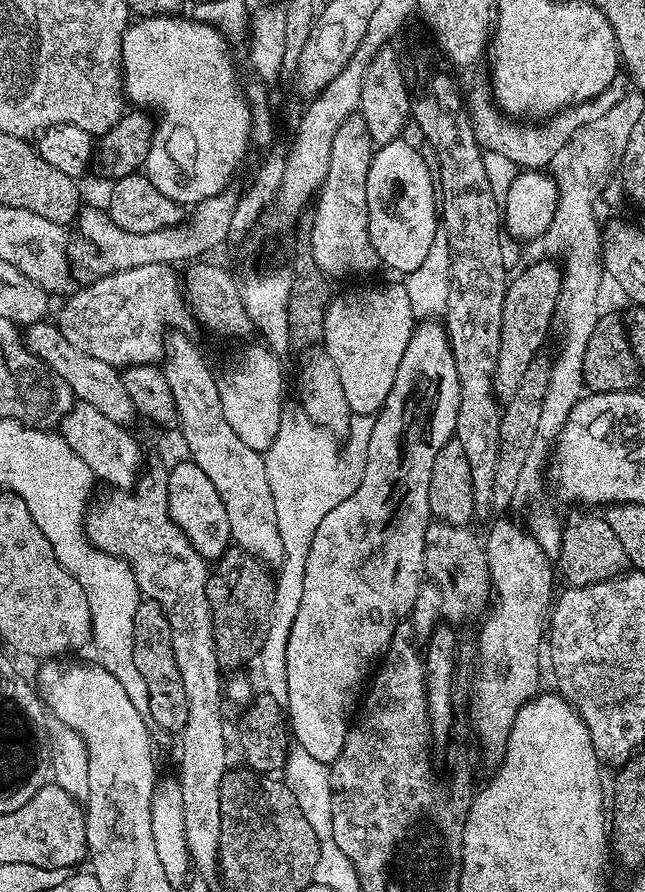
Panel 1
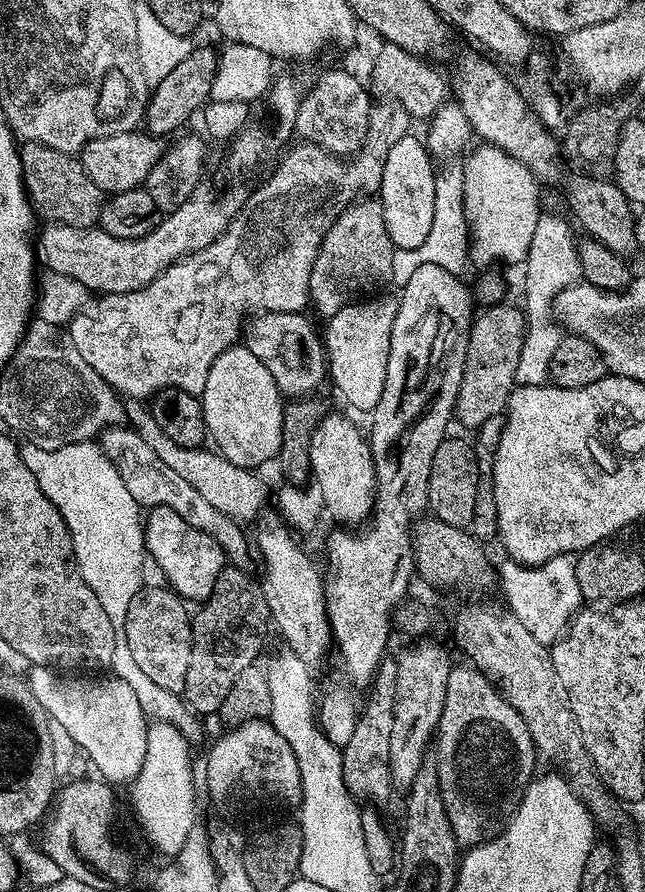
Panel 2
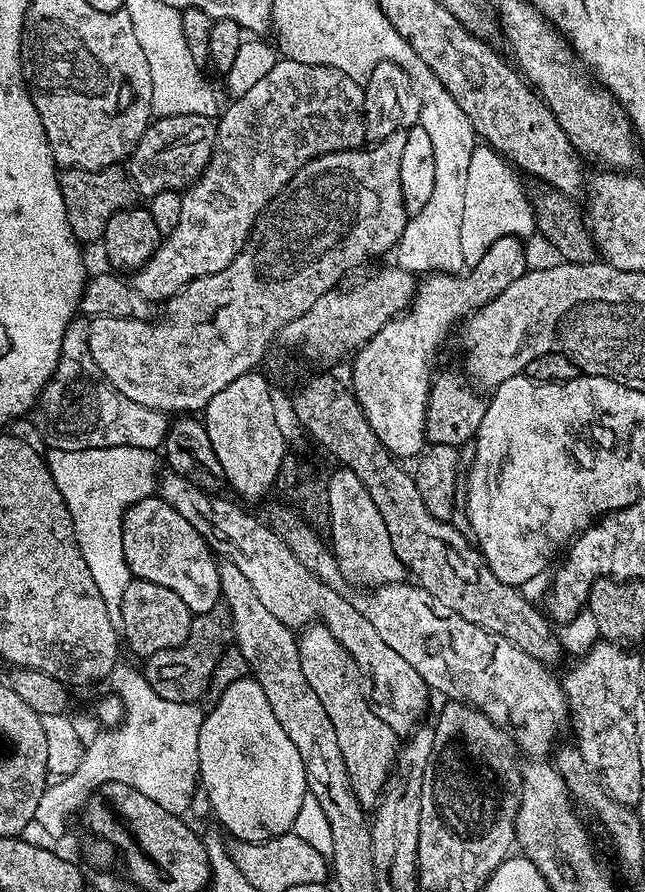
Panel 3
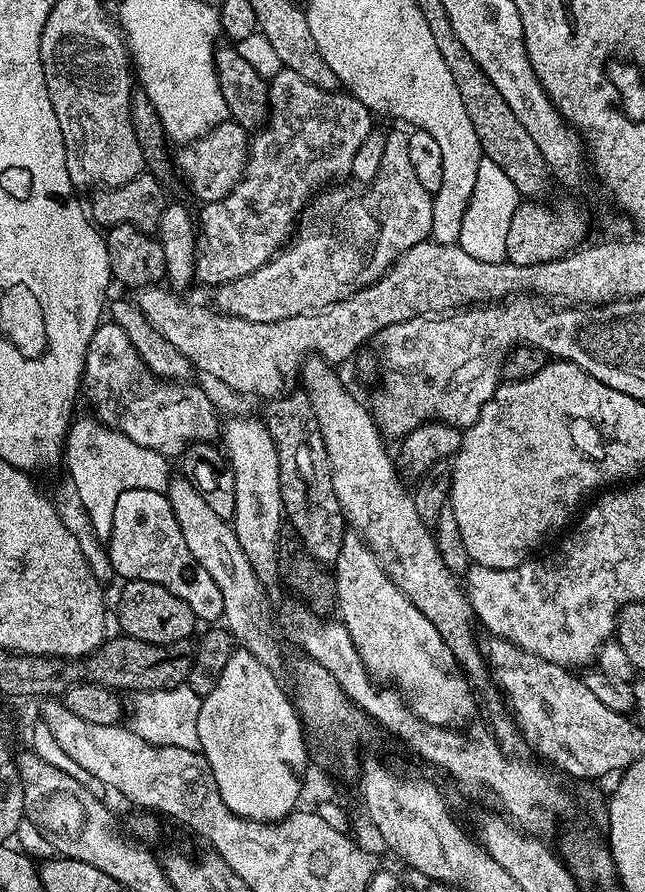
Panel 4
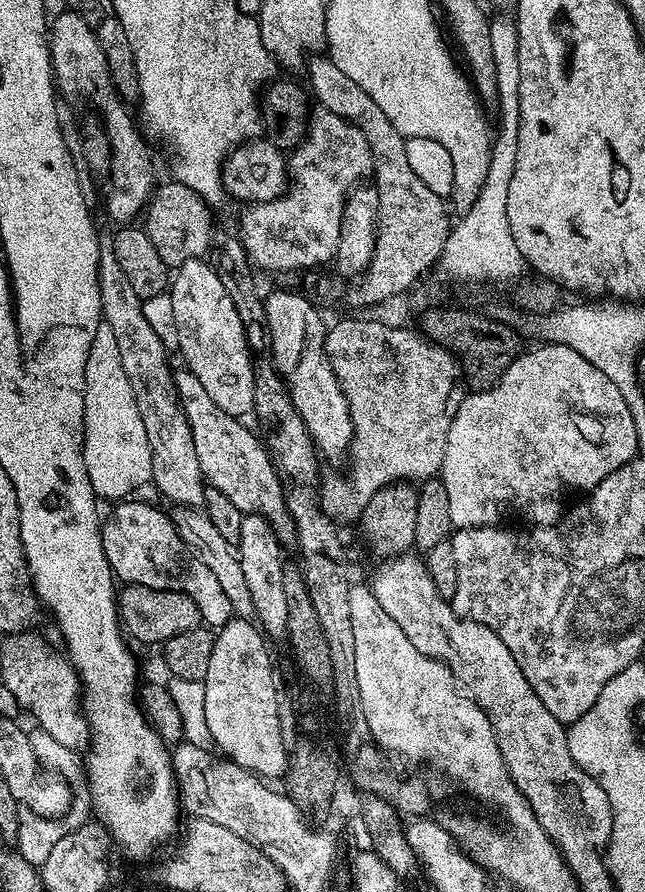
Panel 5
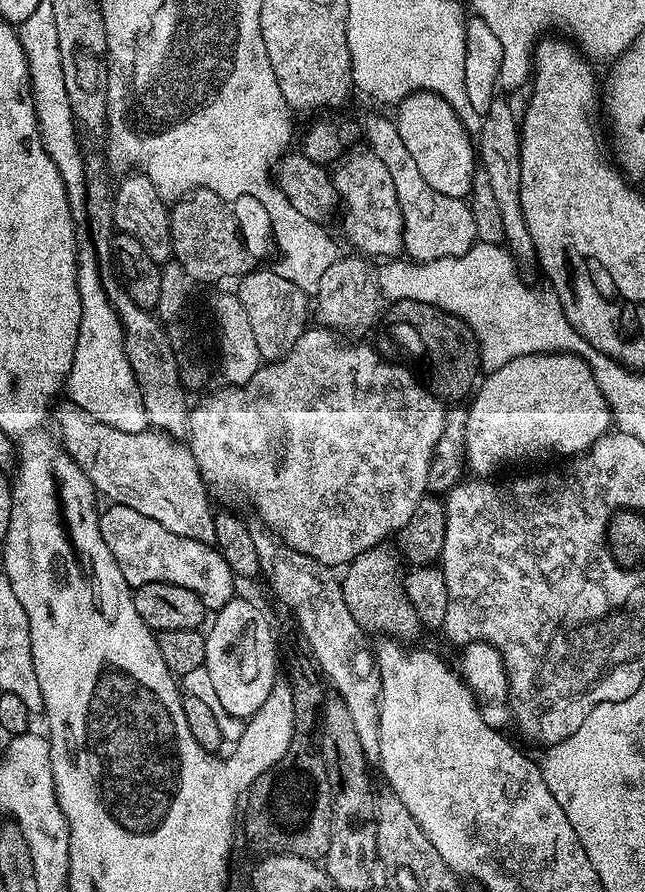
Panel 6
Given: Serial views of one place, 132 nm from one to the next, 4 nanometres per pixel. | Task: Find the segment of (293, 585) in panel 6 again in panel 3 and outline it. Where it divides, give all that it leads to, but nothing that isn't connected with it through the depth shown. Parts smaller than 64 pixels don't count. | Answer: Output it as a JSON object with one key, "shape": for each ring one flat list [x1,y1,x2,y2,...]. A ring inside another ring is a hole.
{"shape":[[73,318,62,342,62,376,64,372,64,425,43,429,49,449,80,451,102,447,140,447,159,449,168,432,169,417,163,412,130,402,117,388,97,375,96,364,88,349,89,321]]}

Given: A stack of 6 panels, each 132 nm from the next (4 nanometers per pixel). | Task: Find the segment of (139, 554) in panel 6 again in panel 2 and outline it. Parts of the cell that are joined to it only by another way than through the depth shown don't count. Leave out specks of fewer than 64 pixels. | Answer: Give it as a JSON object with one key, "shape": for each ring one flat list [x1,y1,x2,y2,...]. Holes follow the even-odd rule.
{"shape":[[170,506,147,509,143,517,144,546,147,555,160,567,167,587,179,594,185,602,203,602,210,598,218,574,226,567,225,552,215,538,202,530,194,530,186,518,174,514]]}

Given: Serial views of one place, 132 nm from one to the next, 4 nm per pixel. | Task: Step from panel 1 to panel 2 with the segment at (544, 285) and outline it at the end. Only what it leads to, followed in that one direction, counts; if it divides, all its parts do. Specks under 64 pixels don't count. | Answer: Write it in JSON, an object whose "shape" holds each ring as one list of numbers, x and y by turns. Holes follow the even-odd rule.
{"shape":[[501,302,485,307,484,313,477,315,472,322,472,329,468,331,468,345,466,346,466,362,462,374,462,386,458,390,456,399,455,419,460,420,464,428,477,430,487,419,499,417,507,409,508,399,513,388,517,387,515,371,518,370,520,354,522,354,523,342,526,336,527,319,525,313,518,307]]}

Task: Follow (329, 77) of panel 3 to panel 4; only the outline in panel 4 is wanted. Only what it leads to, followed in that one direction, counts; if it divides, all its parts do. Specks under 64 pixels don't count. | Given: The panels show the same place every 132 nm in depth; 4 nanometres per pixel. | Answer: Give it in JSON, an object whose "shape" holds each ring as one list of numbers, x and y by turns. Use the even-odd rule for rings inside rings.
{"shape":[[281,67,279,71,280,73,276,77,271,77,268,80,268,118,264,121,259,131,251,137,248,145,248,161,244,167,244,177,236,183,234,190,230,190,230,194,226,194,221,200,204,204,201,207,200,218,198,214,198,232,201,237,204,235,204,250,202,246,202,254,196,257,195,279,197,281,201,280,204,284,220,284,223,280,239,282,243,276,250,274,254,270,258,270,258,266,262,266,269,258,275,256,282,247,280,227,283,224,295,225,300,213,304,210,304,205,312,199,314,193,317,191,316,168,321,168,324,172,337,172,338,175,347,177,352,170,354,153,358,150,358,146,362,146,362,138,366,138,366,134,371,132,374,127,374,121,372,121,374,120,373,113,369,112,368,107,362,102,358,102,358,98,349,96,343,90,331,92,328,88,319,88,319,83,302,79,298,74,294,74,294,70,290,70,289,68]]}

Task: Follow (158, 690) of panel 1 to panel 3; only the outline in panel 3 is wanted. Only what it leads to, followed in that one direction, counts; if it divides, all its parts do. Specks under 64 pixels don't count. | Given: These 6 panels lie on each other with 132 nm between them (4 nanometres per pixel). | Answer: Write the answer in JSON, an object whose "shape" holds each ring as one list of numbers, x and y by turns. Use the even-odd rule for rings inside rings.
{"shape":[[132,579,126,586,126,595,122,597,122,640,134,655,147,658,162,650,170,650,182,646,190,634,193,612,174,594,174,590,166,590,166,586,158,586,158,582]]}

